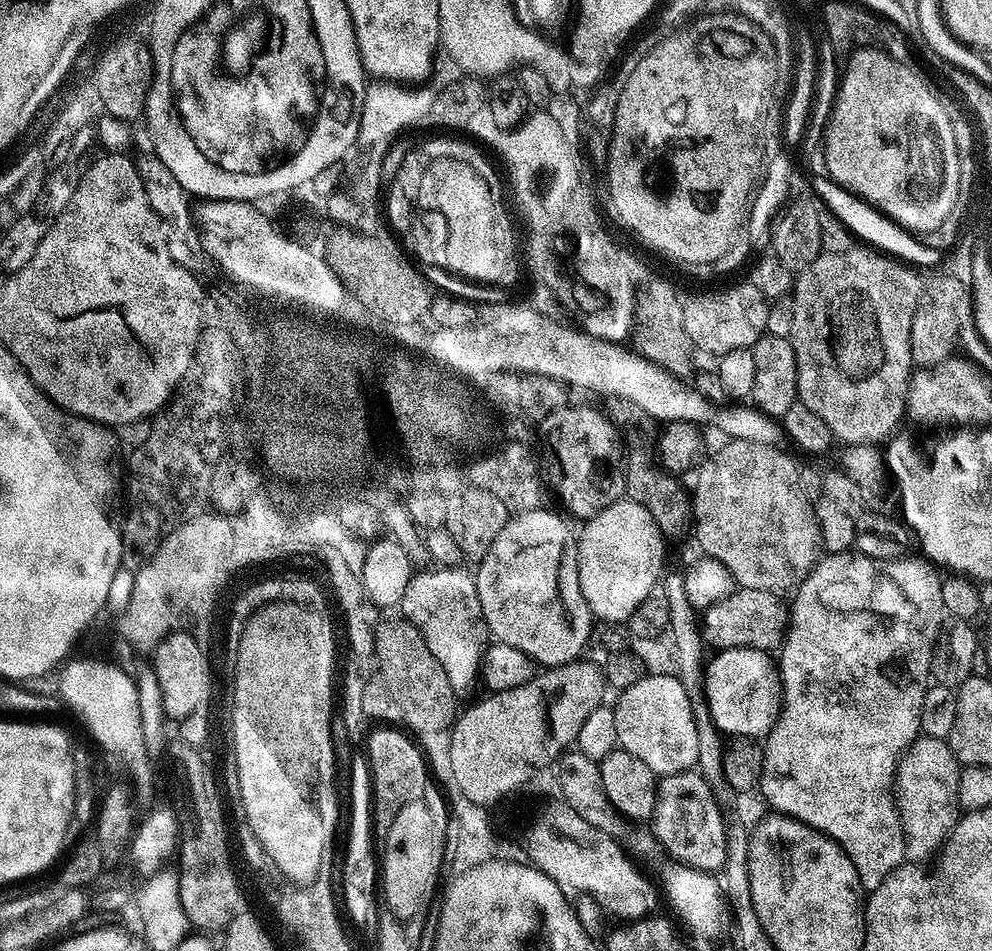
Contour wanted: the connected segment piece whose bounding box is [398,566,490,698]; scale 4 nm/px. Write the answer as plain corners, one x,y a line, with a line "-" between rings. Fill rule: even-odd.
442,566
436,570
438,572
434,571
426,570
413,575
398,608
404,611
401,612
403,619
409,620
420,631
422,638
426,638
430,654
434,654
442,670
446,670
446,678
450,678
450,686
457,697
464,698
467,692
475,690
476,684
478,688
490,633
478,602
475,579
460,568

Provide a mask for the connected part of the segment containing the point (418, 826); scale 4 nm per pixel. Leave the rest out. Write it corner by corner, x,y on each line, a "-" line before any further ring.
423,799
415,800
408,804
396,816
394,822
386,830
388,836
384,840
384,862
382,858
382,896
388,903
387,911
399,920
405,922
416,918
416,915
424,908
424,903
432,896
432,891
436,888
436,879
440,876
440,867
446,864
446,832
442,824
438,822
432,808
424,804

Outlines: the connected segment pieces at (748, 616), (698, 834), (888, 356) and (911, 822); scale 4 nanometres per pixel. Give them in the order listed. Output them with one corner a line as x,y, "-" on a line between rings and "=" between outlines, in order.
737,587
722,602
705,609
702,614
702,635
709,649
753,648
771,653
783,645
790,619
789,609
774,592
=
696,770
659,777
650,831
671,859
694,870
719,873
726,862
725,813
721,812
710,787
=
854,246
846,254
830,254
821,251
820,257
803,269
795,277
794,287
790,293
794,306
794,330
791,334
791,342
794,346
794,358
798,362
798,390
796,391
799,403
806,405
826,426
830,426
833,437
841,440
841,445
850,444
874,444
879,445
887,441
897,431
896,428
906,416
908,406
908,383
912,380
914,365
912,362
912,327
914,326
914,314
918,310
920,296
924,293
925,281
920,280
921,273
915,267
901,262
879,250
873,250
868,246
=
921,735
905,750
900,757
900,763
896,765
896,783
894,795
896,798
896,813
900,816
900,825
904,835
904,854
909,861
928,860
937,855
943,849
952,828
956,824
962,809
958,802
958,778
962,765
952,753
952,748
947,740
930,738

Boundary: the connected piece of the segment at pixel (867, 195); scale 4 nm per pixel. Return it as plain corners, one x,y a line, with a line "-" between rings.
860,46
855,49
851,53
850,56
847,57
846,60
846,67
843,69
842,72
842,79
839,81
838,84
838,91
835,95
835,103
832,105
831,115
830,119
827,121
827,127
826,127
826,135
823,137
822,140
822,153
824,152
824,164
828,169
826,169
827,175
831,177
831,179
835,180
837,184
840,185
842,188
848,189
849,193
851,195
865,200
867,204
872,205
874,208
879,208
881,212
884,213
885,216
889,216
892,220
896,221
897,224
901,224
903,228
907,228
909,232
913,234
924,234
920,232
932,232
935,230
935,228
940,228
945,226
946,221
949,219
949,216
951,214
951,211
954,210
956,199
958,198
959,194
959,166
958,166
958,150
955,148
955,140
954,140
954,130
951,128
951,122
950,118
947,116
947,110
944,105
943,99
933,89
928,89
928,84
926,81
923,80
922,77
919,76
916,72
911,72
910,69
907,68
904,64
899,64
898,61
895,60
892,56
887,56
884,52
875,52
874,49
872,49
872,46

